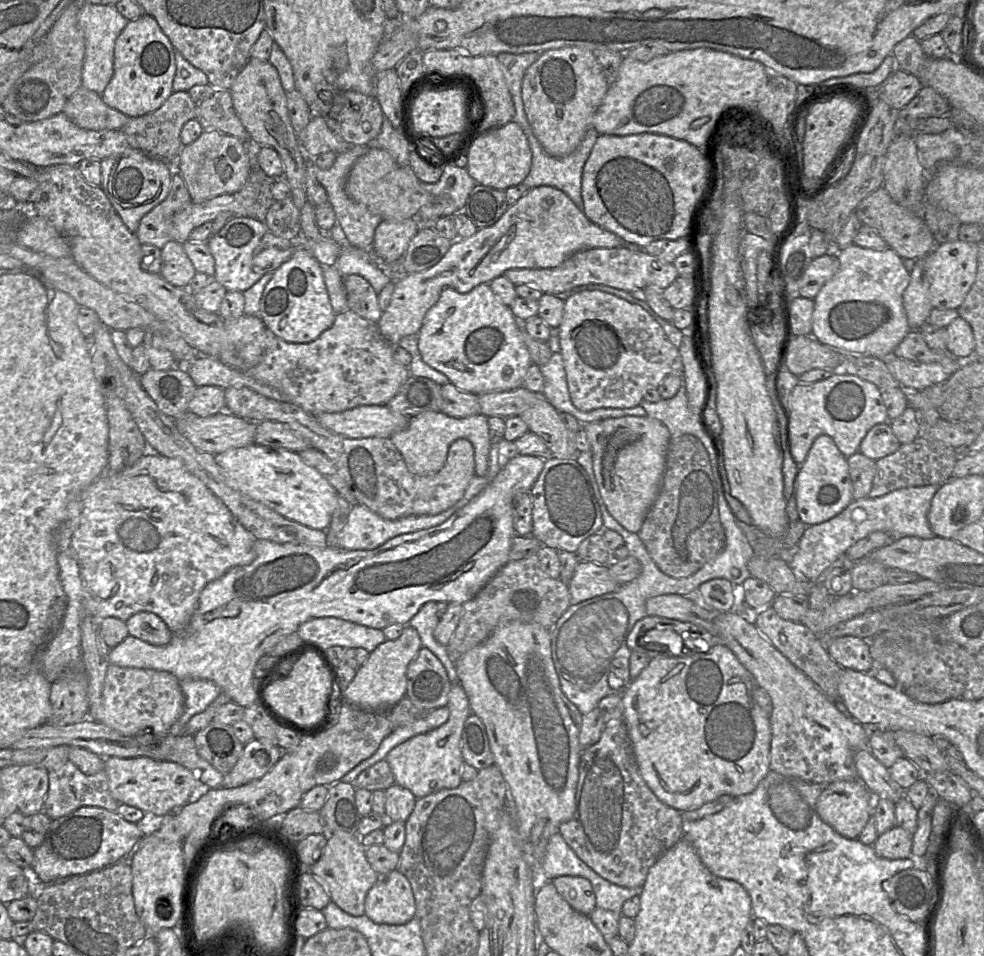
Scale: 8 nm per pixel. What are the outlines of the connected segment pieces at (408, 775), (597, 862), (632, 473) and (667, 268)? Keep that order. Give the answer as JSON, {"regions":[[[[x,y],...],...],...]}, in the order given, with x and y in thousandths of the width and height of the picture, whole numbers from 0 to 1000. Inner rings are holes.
{"regions":[[[[467,715],[458,717],[455,726],[455,753],[448,759],[423,769],[397,783],[392,796],[399,809],[401,819],[428,835],[449,825],[463,824],[470,818],[468,768],[475,750],[480,746],[475,727]]],[[[633,754],[620,755],[610,773],[591,785],[584,839],[584,851],[569,862],[568,871],[589,900],[615,921],[631,928],[652,928],[660,909],[696,871],[697,861],[692,849],[672,839],[653,816]]],[[[633,435],[591,444],[600,463],[603,492],[620,539],[636,554],[648,558],[672,512],[682,454],[668,438]]],[[[633,255],[625,259],[601,259],[586,263],[564,280],[518,281],[511,288],[524,299],[543,299],[552,308],[566,308],[597,297],[620,299],[637,305],[655,302],[659,299],[677,302],[689,291],[690,286],[684,275],[663,268],[651,258]]]]}

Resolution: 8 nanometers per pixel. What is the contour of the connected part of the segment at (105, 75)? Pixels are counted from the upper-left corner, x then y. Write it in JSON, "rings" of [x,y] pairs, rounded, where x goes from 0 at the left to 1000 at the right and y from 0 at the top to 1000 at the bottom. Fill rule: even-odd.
{"rings":[[[91,3],[82,7],[78,20],[86,41],[82,90],[103,99],[115,79],[117,43],[129,26],[130,21],[120,14],[116,5]]]}

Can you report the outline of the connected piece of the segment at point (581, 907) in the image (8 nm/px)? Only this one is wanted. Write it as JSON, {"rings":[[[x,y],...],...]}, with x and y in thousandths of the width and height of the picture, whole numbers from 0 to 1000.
{"rings":[[[568,916],[560,921],[570,938],[586,954],[600,958],[606,950],[606,937],[593,917]]]}

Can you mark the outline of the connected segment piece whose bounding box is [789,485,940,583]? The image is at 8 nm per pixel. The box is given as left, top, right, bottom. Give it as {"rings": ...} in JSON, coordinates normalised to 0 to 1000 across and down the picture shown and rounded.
{"rings":[[[955,507],[920,509],[889,521],[867,523],[846,543],[820,550],[805,581],[803,594],[811,606],[832,609],[850,590],[857,587],[863,572],[889,555],[902,558],[908,566],[920,561],[950,562],[942,542],[945,526]]]}

